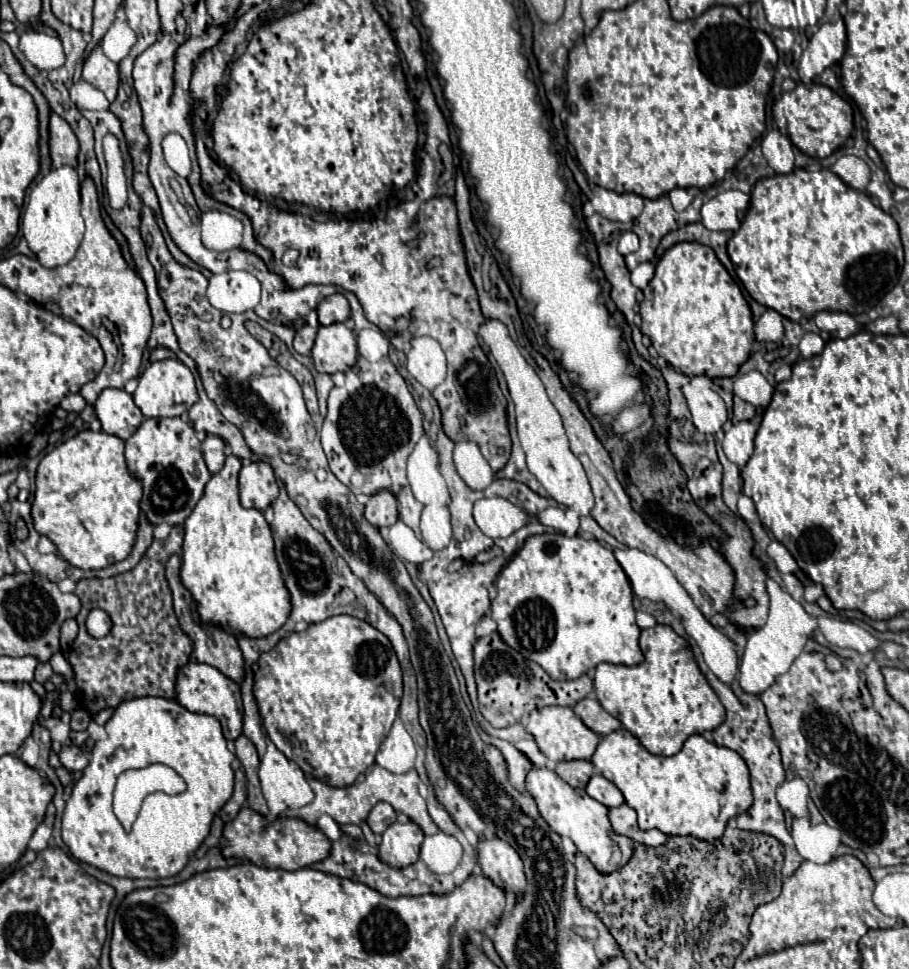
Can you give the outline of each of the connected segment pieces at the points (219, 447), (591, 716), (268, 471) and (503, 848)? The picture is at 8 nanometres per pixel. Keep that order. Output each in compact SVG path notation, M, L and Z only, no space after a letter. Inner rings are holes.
M208 435L202 441L202 453L204 453L204 461L208 465L208 471L214 475L220 471L220 467L224 467L224 441L216 435Z
M584 697L572 709L582 719L582 723L598 735L608 735L622 727L622 723L616 717L612 717L610 713L606 713L594 697Z
M246 463L240 471L240 505L264 511L278 495L274 471L268 463Z
M482 839L478 845L478 861L482 865L484 877L488 877L496 887L522 899L526 893L526 875L522 859L518 853L502 839Z

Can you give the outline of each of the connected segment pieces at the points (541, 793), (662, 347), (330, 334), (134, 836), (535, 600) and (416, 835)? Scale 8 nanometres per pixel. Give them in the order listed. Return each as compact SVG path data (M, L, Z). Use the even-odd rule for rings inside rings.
M532 767L526 775L526 791L534 797L540 815L544 817L544 821L562 837L570 837L574 841L574 845L578 847L580 853L584 853L602 873L610 873L616 867L622 867L624 863L628 863L630 855L632 855L632 847L634 841L622 835L616 835L612 831L612 825L608 821L608 807L604 807L602 803L598 803L596 799L592 799L590 795L584 793L578 795L574 787L570 787L566 781L562 781L556 771L550 771L546 767ZM612 839L618 841L620 845L620 863L610 863L612 861Z
M676 243L672 245L656 265L656 275L642 291L644 299L640 303L642 327L640 331L650 337L654 349L672 367L684 375L706 375L706 377L734 377L740 365L750 357L754 343L754 323L752 313L742 297L738 283L730 277L724 265L718 261L716 253L702 243Z
M344 323L322 325L318 329L312 359L320 373L348 371L356 363L356 335Z
M144 697L144 699L124 701L106 723L106 733L108 733L106 739L96 741L90 763L84 769L84 775L74 785L70 799L66 801L66 809L62 817L62 839L78 861L94 865L100 871L106 871L110 875L130 877L130 879L174 877L188 863L190 853L194 853L202 845L204 837L210 833L212 817L230 799L234 789L234 775L232 775L234 753L228 751L226 739L222 735L222 727L216 717L204 713L192 713L182 705L178 705L174 699ZM154 763L168 765L170 769L174 769L184 779L186 791L178 795L152 793L150 797L146 797L144 809L140 809L138 813L136 827L132 827L132 831L126 833L122 823L112 811L112 795L114 795L116 781L120 773L128 769L144 769Z
M542 533L528 537L514 559L500 571L496 599L492 601L492 619L498 625L500 637L526 659L536 661L552 679L576 679L598 663L638 665L644 659L638 647L640 629L634 621L632 599L628 577L610 547L596 539Z
M392 823L382 833L382 843L378 845L378 859L392 869L410 867L418 861L422 841L424 833L416 823Z

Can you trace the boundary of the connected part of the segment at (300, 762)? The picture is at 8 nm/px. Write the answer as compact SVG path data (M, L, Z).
M334 615L334 617L324 619L322 623L310 625L302 633L290 633L286 639L280 639L268 653L260 655L258 671L254 673L254 697L258 703L258 711L260 711L266 735L288 759L296 761L296 765L306 775L310 775L322 783L328 783L332 787L348 787L358 779L358 775L362 775L374 763L374 757L380 749L380 743L386 739L386 735L388 735L388 731L398 715L398 707L400 707L400 699L402 699L402 669L400 669L396 653L394 653L386 635L382 635L378 629L374 629L372 625L368 625L366 621L362 621L358 617Z

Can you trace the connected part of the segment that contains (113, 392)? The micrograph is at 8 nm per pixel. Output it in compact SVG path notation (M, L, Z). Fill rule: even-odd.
M104 389L94 403L94 409L102 423L102 431L118 435L124 441L144 421L144 415L136 407L132 395L124 389Z

